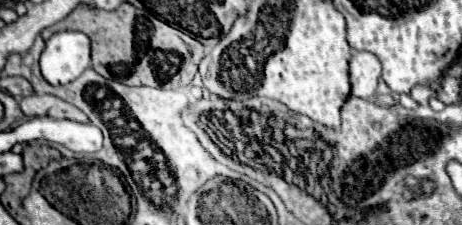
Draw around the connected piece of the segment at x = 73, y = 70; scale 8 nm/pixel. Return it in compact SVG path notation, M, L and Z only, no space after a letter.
M57 32L41 54L41 74L51 86L63 86L79 78L89 66L89 38L83 32Z

